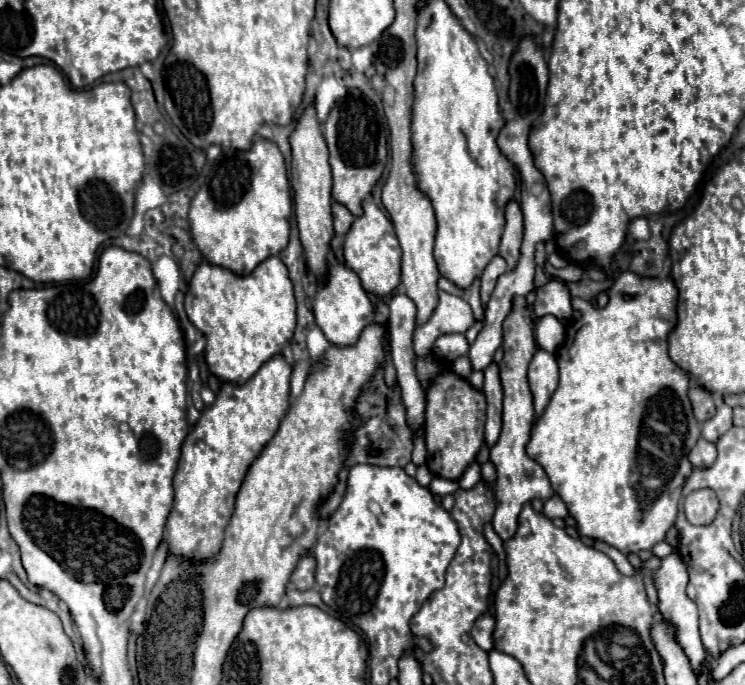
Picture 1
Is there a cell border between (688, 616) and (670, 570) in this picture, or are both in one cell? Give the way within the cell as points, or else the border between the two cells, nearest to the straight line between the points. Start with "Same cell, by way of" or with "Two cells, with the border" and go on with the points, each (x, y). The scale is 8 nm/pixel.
Same cell, by way of (675, 596)

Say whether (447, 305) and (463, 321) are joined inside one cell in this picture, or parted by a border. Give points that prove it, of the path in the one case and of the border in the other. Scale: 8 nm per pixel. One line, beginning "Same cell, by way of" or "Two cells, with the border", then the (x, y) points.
Same cell, by way of (453, 311)

